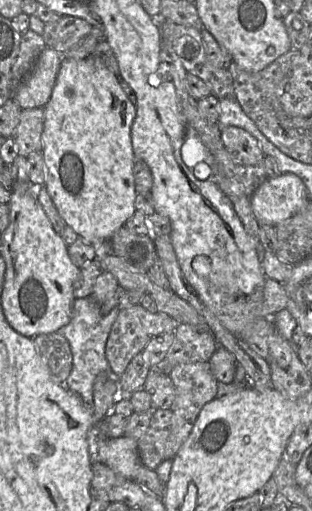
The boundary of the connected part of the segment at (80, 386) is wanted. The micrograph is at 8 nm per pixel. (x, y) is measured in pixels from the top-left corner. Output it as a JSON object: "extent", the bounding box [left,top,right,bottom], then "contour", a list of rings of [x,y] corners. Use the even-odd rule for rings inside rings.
{"extent":[57,297,120,412],"contour":[[[92,297],[75,298],[70,322],[57,331],[67,339],[72,352],[71,372],[66,381],[61,384],[80,396],[84,405],[90,406],[92,412],[95,378],[102,372],[112,372],[105,355],[105,347],[112,325],[120,311],[117,304],[108,314],[102,315],[101,305]]]}

